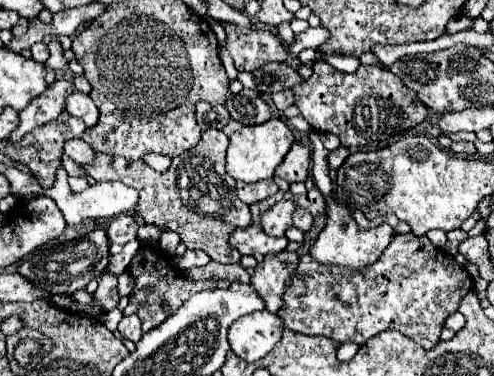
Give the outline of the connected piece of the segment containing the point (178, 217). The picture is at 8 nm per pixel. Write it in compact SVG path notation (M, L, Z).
M210 128L202 132L202 140L192 150L172 158L172 164L164 174L154 172L142 160L128 162L126 158L100 152L94 154L90 164L84 164L84 170L94 180L120 180L126 186L136 188L140 200L134 212L144 220L144 224L166 226L178 232L190 250L202 250L214 262L238 264L240 254L230 248L228 236L236 228L246 228L252 224L252 216L248 204L236 196L234 178L226 172L226 148L228 136L222 130Z

